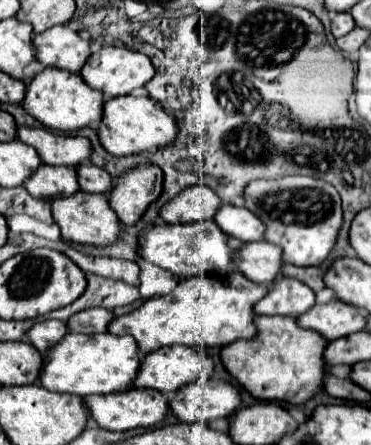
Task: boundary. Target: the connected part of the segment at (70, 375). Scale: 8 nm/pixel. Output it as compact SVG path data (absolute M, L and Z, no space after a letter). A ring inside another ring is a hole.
M68 332L56 346L48 348L48 352L44 354L44 370L38 382L46 390L68 392L82 398L90 394L124 392L132 386L138 366L140 366L138 348L134 338L130 336L112 336L110 332L86 336Z

